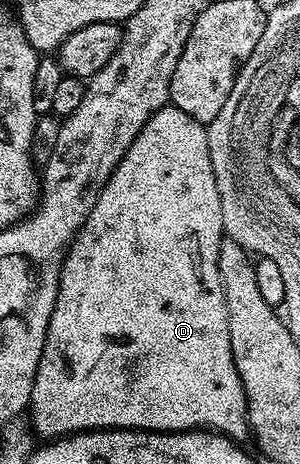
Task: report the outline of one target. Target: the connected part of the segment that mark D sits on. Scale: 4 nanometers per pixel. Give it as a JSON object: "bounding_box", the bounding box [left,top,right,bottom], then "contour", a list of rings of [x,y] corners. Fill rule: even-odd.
{"bounding_box":[27,103,250,443],"contour":[[[172,103],[164,105],[162,109],[155,111],[155,115],[151,115],[143,131],[139,131],[135,143],[127,147],[127,155],[123,155],[119,167],[115,167],[111,179],[97,197],[87,223],[77,232],[76,239],[65,255],[59,291],[55,307],[51,311],[47,339],[43,355],[39,359],[35,383],[31,387],[27,410],[28,420],[38,438],[68,437],[71,433],[87,433],[91,429],[146,429],[152,433],[184,433],[187,429],[208,429],[221,433],[224,437],[232,437],[238,443],[250,436],[247,399],[231,351],[231,335],[227,331],[227,303],[219,275],[219,247],[224,231],[219,187],[215,183],[206,126],[176,109]]]}

